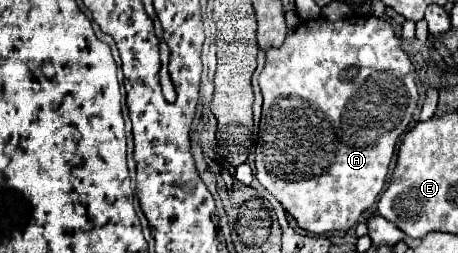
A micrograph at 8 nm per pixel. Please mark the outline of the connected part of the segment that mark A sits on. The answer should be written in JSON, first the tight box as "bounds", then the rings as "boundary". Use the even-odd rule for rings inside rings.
{"bounds":[254,16,420,234],"boundary":[[[376,16],[346,18],[346,22],[314,18],[288,32],[282,48],[266,52],[266,64],[258,76],[264,106],[254,162],[256,178],[302,230],[312,234],[350,230],[376,202],[386,182],[394,146],[420,100],[414,72],[392,24]]]}

